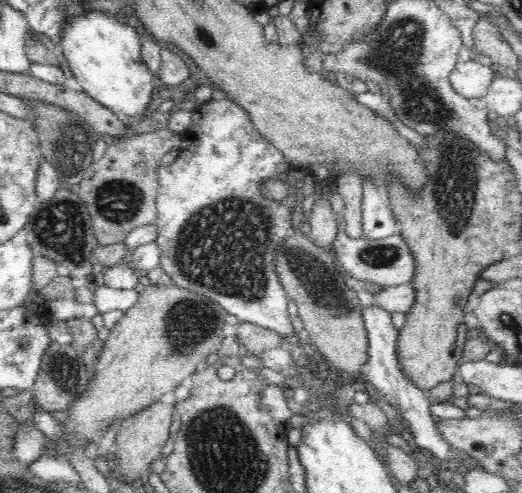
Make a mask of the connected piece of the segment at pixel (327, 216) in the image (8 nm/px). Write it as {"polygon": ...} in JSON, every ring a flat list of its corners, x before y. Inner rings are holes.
{"polygon":[[326,198,317,200,308,220,311,234,306,238,319,249,331,250,339,228,336,217]]}

